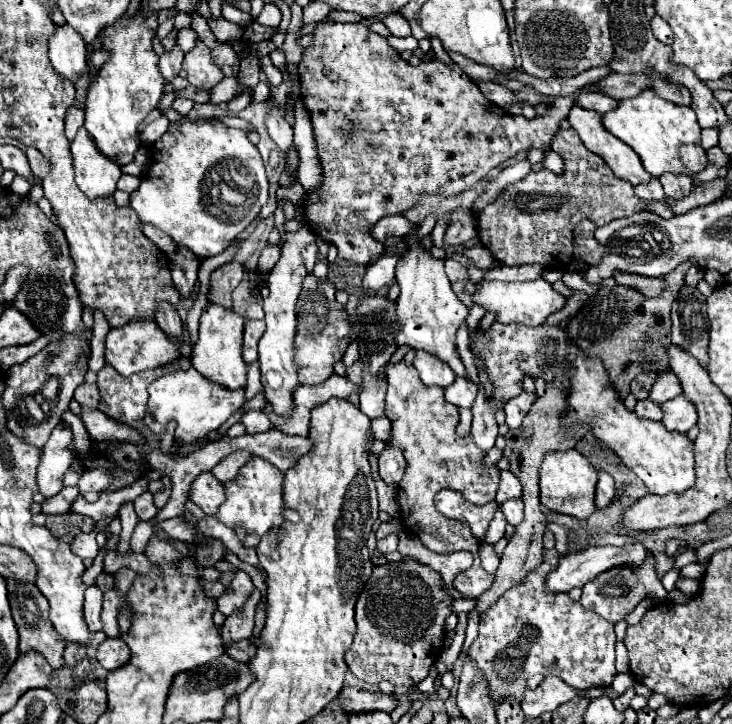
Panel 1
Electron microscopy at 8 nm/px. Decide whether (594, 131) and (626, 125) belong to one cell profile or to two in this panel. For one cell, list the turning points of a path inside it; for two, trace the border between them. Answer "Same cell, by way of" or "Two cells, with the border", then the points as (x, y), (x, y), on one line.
Two cells, with the border (602, 115), (604, 128), (610, 134), (616, 136), (616, 138), (628, 144), (630, 148), (633, 148), (644, 168), (653, 177)

